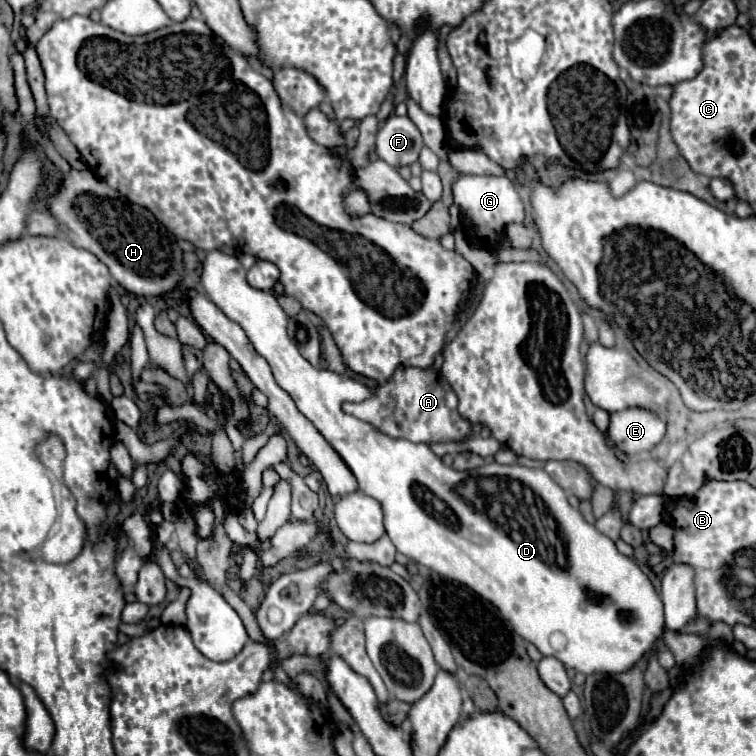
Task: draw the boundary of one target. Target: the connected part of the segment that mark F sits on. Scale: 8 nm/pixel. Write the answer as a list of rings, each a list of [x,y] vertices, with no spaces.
[[[390,115],[376,135],[376,155],[388,165],[412,165],[418,161],[422,149],[422,137],[416,125],[408,117]]]

